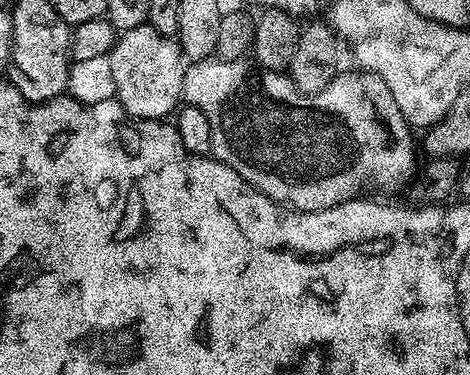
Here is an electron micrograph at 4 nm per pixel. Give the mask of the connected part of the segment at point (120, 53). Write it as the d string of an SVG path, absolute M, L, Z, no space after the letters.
M148 22L141 23L136 29L128 29L117 36L114 47L109 52L112 61L112 78L116 80L116 98L118 103L131 119L167 118L166 114L173 112L182 99L182 73L184 56L178 47L177 38L162 35Z

